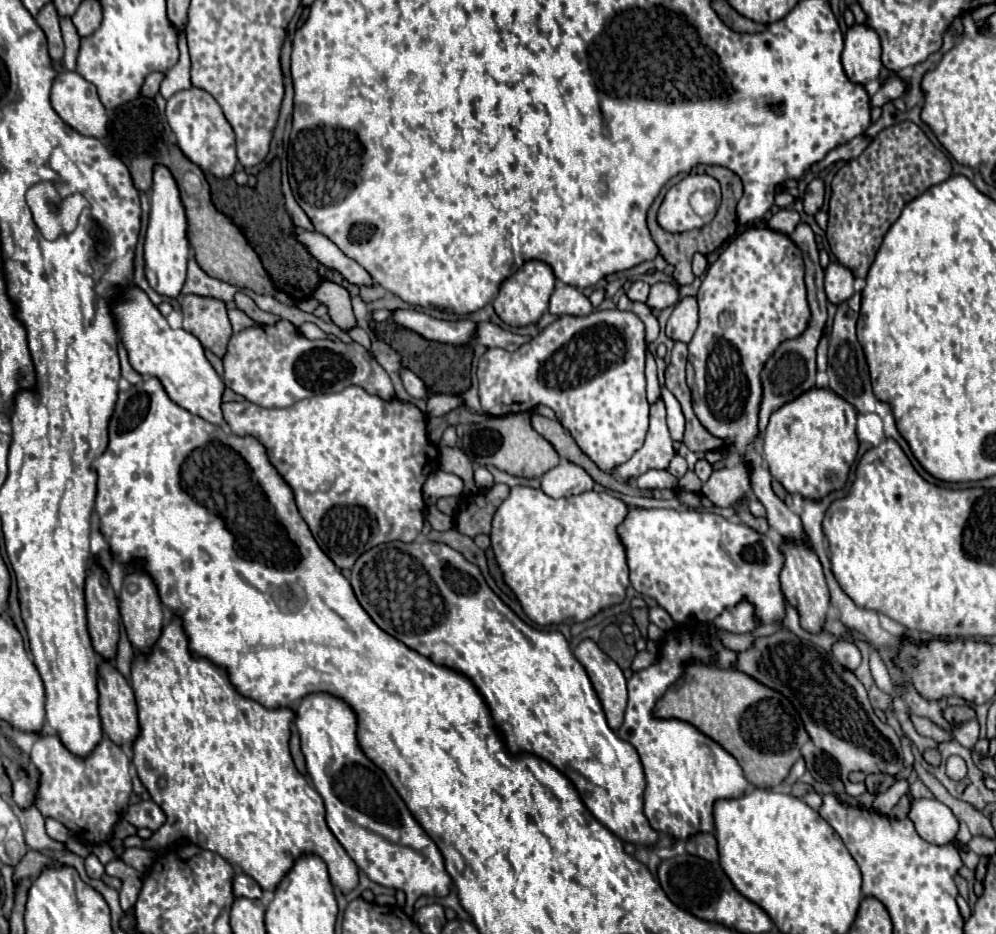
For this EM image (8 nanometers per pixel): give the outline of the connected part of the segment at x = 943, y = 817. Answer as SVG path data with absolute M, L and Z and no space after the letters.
M910 799L908 819L914 823L918 835L930 843L950 843L958 831L956 815L936 799Z

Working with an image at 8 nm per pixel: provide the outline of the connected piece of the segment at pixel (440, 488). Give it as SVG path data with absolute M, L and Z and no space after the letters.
M436 471L428 477L426 485L424 485L424 499L430 505L430 497L452 497L452 495L460 495L462 491L462 479L446 473L446 471Z

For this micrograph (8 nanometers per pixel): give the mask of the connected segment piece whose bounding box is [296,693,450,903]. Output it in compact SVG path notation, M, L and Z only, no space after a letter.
M310 693L306 695L296 709L296 727L300 731L302 753L306 757L306 769L310 779L324 799L326 805L326 823L330 831L336 835L346 853L354 859L354 863L374 881L386 887L402 889L408 895L408 903L414 903L422 895L448 895L450 875L444 869L442 853L436 843L426 835L420 823L410 815L404 801L388 781L382 769L378 769L360 749L356 737L356 713L340 697L332 697L330 693Z

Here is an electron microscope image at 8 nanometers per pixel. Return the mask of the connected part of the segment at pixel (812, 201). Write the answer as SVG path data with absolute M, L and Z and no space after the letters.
M814 179L804 195L804 211L808 215L816 215L824 203L824 183L822 179Z

